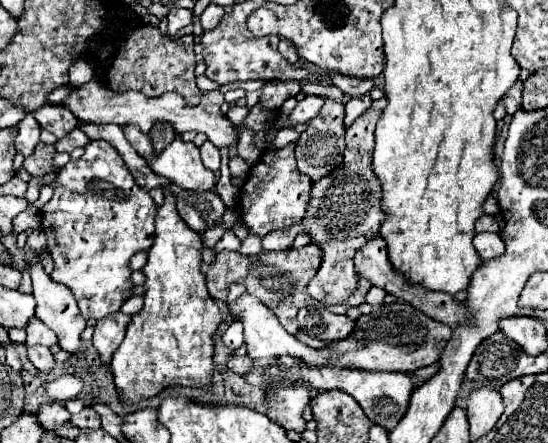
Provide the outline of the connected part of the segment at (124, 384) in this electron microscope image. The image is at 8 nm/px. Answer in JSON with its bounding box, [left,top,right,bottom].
[111,186,221,402]

